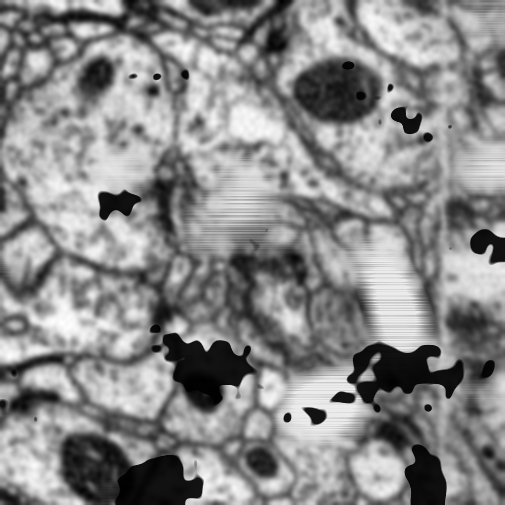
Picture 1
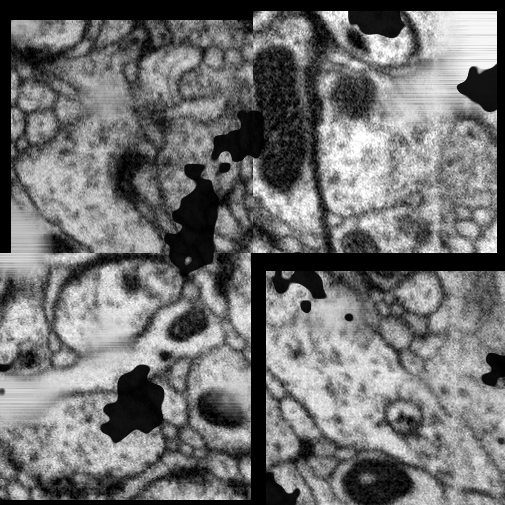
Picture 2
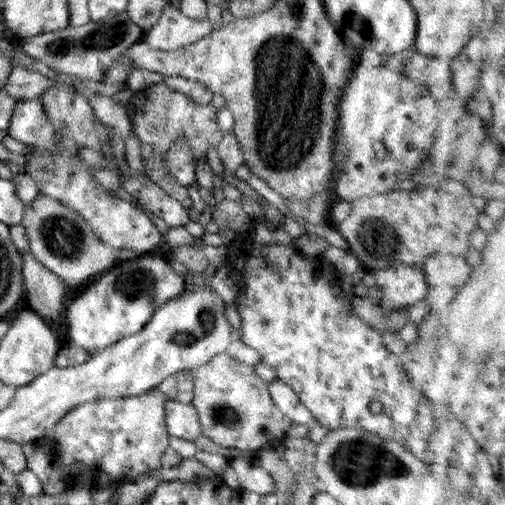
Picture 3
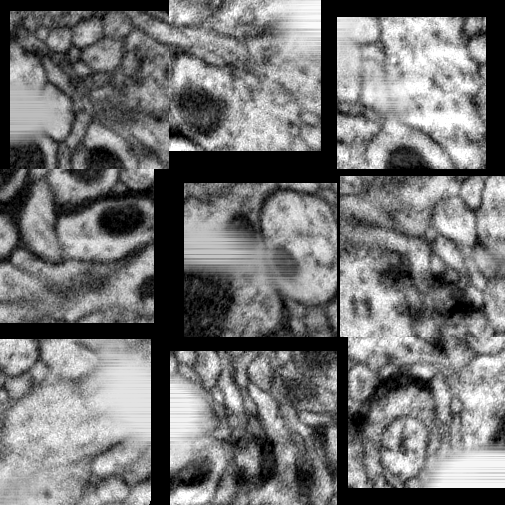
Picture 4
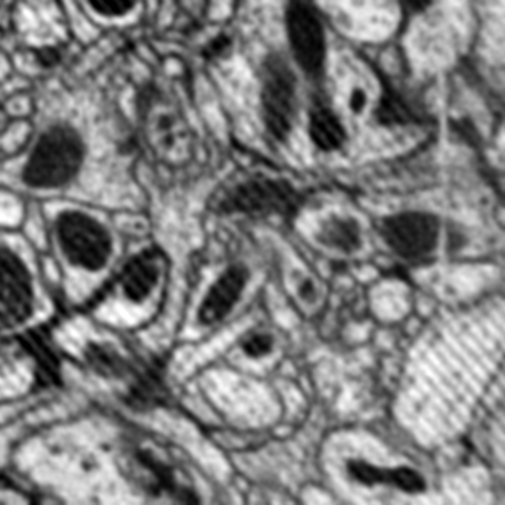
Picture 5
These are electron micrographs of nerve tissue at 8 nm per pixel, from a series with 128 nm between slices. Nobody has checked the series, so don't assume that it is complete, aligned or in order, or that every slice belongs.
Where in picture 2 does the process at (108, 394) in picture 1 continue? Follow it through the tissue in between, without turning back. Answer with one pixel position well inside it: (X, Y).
(171, 405)

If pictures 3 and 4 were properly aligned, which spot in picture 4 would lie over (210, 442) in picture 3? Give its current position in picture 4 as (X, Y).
(474, 246)

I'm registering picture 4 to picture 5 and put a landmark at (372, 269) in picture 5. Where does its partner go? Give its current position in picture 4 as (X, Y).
(170, 131)

